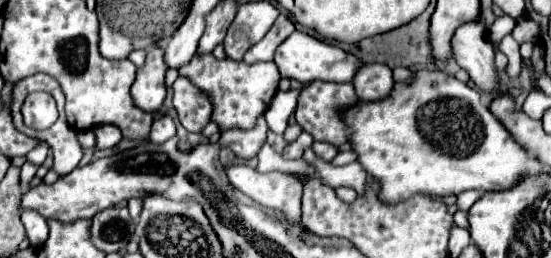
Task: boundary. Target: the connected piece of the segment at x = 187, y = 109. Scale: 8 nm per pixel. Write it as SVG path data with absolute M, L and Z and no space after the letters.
M178 78L174 82L174 108L178 112L180 124L188 132L200 132L210 122L210 102L204 94L198 94L190 82Z

